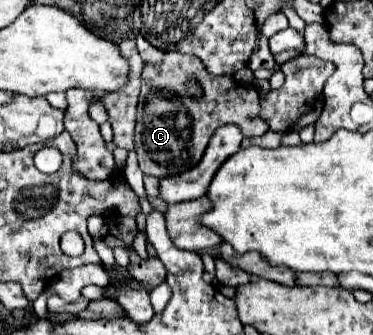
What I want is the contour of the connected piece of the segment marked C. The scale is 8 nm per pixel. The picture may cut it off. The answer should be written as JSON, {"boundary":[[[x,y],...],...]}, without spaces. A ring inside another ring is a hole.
{"boundary":[[[167,50],[159,64],[145,62],[141,72],[141,96],[135,122],[135,152],[139,156],[143,174],[163,178],[189,170],[201,160],[215,128],[229,122],[241,126],[245,136],[265,134],[269,130],[267,122],[253,112],[253,106],[257,106],[253,102],[257,102],[259,96],[253,88],[249,90],[247,86],[251,84],[239,84],[229,74],[213,76],[205,70],[205,64],[197,56],[183,56],[173,50]],[[189,76],[195,76],[203,88],[203,98],[199,102],[185,94],[185,82]]]}

